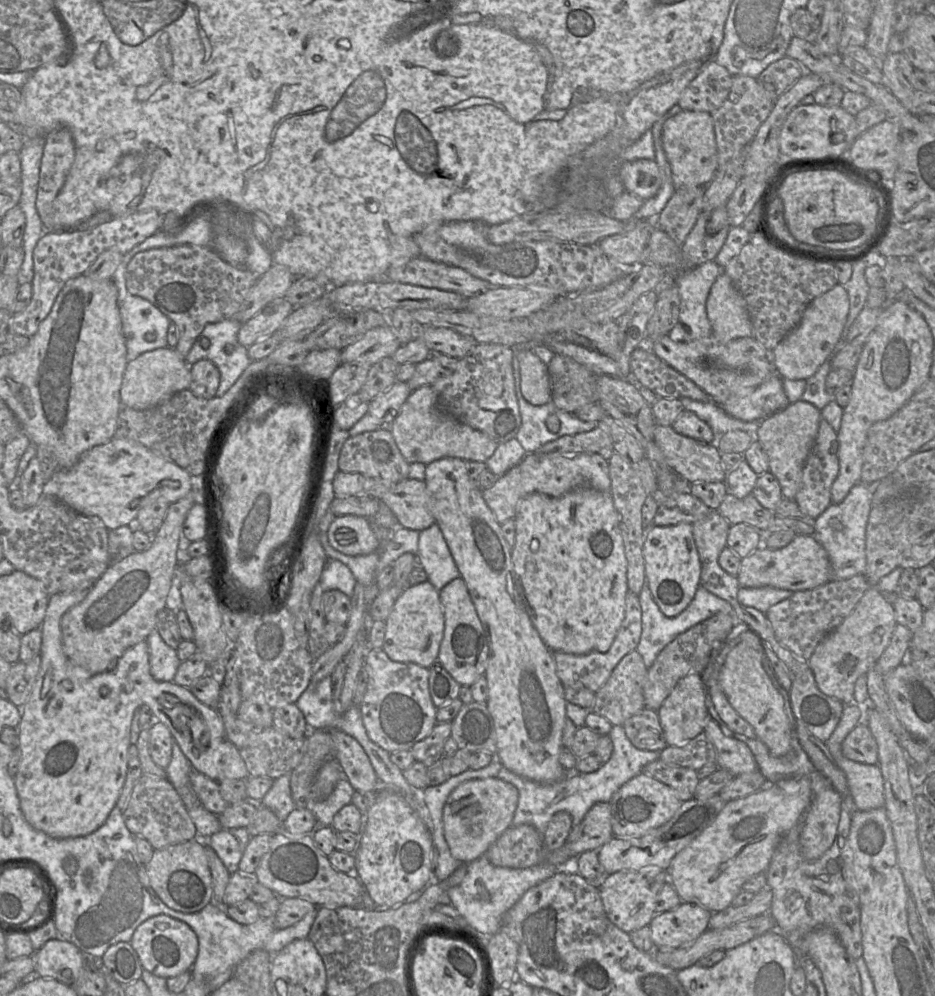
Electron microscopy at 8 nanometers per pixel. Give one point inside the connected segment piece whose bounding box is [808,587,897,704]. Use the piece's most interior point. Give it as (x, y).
(854, 647)

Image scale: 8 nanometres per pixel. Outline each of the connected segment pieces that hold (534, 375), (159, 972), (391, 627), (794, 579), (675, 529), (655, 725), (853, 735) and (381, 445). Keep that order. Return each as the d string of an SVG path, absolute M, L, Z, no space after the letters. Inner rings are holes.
M531 350L515 351L519 363L520 389L523 398L534 406L551 401L548 368Z
M164 914L150 917L141 923L129 943L137 953L142 968L166 980L186 971L191 972L198 953L198 939L191 927Z
M429 582L407 586L385 620L382 650L395 662L415 663L429 668L437 661L444 632L444 614L439 591Z
M796 535L785 547L772 550L760 546L749 555L741 558L737 575L740 587L774 588L798 592L813 589L831 580L831 565L827 551L812 535Z
M652 525L644 535L643 557L646 582L655 603L665 616L679 615L693 600L700 586L701 563L693 536L693 525Z
M645 707L628 718L622 726L628 739L637 749L662 751L667 746L656 710Z
M857 724L846 736L842 753L854 762L878 765L878 746L866 724Z
M377 429L366 431L356 436L349 437L343 444L338 468L348 473L360 473L362 475L397 483L408 478L409 463L402 456L389 429Z

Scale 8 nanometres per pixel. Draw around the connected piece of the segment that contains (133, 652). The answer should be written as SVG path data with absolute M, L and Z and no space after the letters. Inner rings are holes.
M84 589L81 591L72 591L70 593L57 593L49 597L45 617L41 624L42 643L39 654L40 670L36 677L36 681L32 689L31 695L25 705L21 708L21 720L17 728L18 747L21 750L21 760L19 763L18 772L14 777L14 781L17 794L20 799L21 810L24 814L25 819L30 825L54 838L74 838L87 836L93 833L104 824L110 812L116 806L127 774L128 749L131 745L131 722L134 717L135 711L139 709L142 705L148 705L152 710L156 720L163 723L169 729L174 741L179 745L183 754L190 761L193 769L201 772L202 774L212 780L215 780L216 782L219 782L223 779L246 779L248 776L250 776L239 751L227 737L222 718L218 711L215 708L208 707L200 702L189 688L177 685L173 681L157 681L153 678L150 672L149 646L146 641L141 641L135 646L127 649L118 659L114 668L110 668L108 669L108 671L95 675L92 675L86 669L73 664L66 657L62 649L62 633L60 625L61 618L69 609L82 602L86 598L89 590L90 589Z

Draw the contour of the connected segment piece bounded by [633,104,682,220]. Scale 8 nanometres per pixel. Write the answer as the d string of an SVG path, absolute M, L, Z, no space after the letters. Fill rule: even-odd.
M678 104L672 106L660 119L651 127L653 144L655 150L655 162L659 166L662 184L658 192L651 198L644 200L643 205L634 215L634 220L645 220L656 218L665 208L669 199L673 195L675 188L673 185L672 171L662 146L662 127L666 120L676 115L682 109Z

